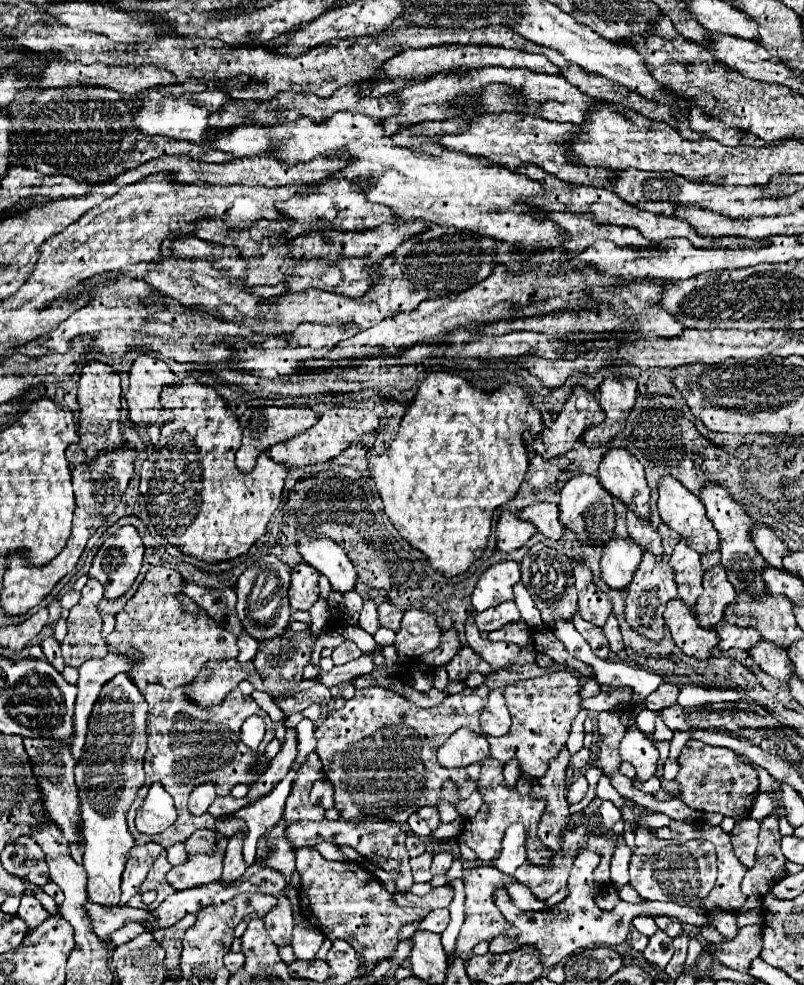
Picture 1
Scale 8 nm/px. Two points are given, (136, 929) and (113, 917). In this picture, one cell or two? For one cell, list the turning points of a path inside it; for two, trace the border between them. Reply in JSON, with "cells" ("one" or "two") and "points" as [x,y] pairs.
{"cells":"two","points":[[107,941],[110,937],[110,934],[112,934],[112,932],[115,932],[116,930],[119,930],[126,922],[132,921],[141,923]]}

